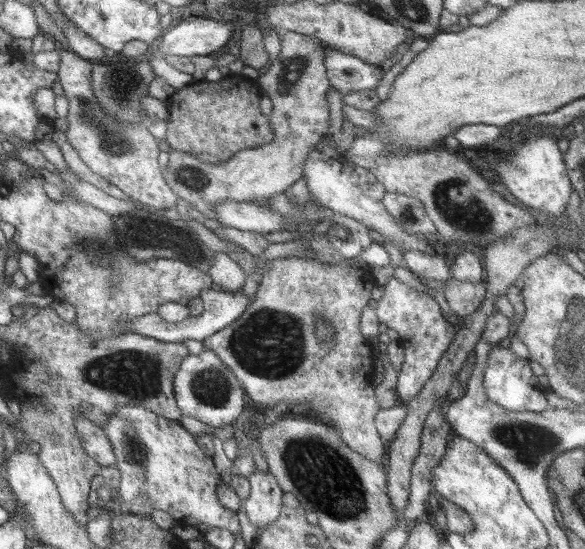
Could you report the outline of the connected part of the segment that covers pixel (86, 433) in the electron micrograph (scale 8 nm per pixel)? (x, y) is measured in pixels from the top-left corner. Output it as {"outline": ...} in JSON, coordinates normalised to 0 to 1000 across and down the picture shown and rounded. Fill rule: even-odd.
{"outline":[[[128,758],[130,796],[137,801],[142,823],[174,849],[195,849],[197,829],[190,803],[176,781],[150,765],[147,758]]]}

